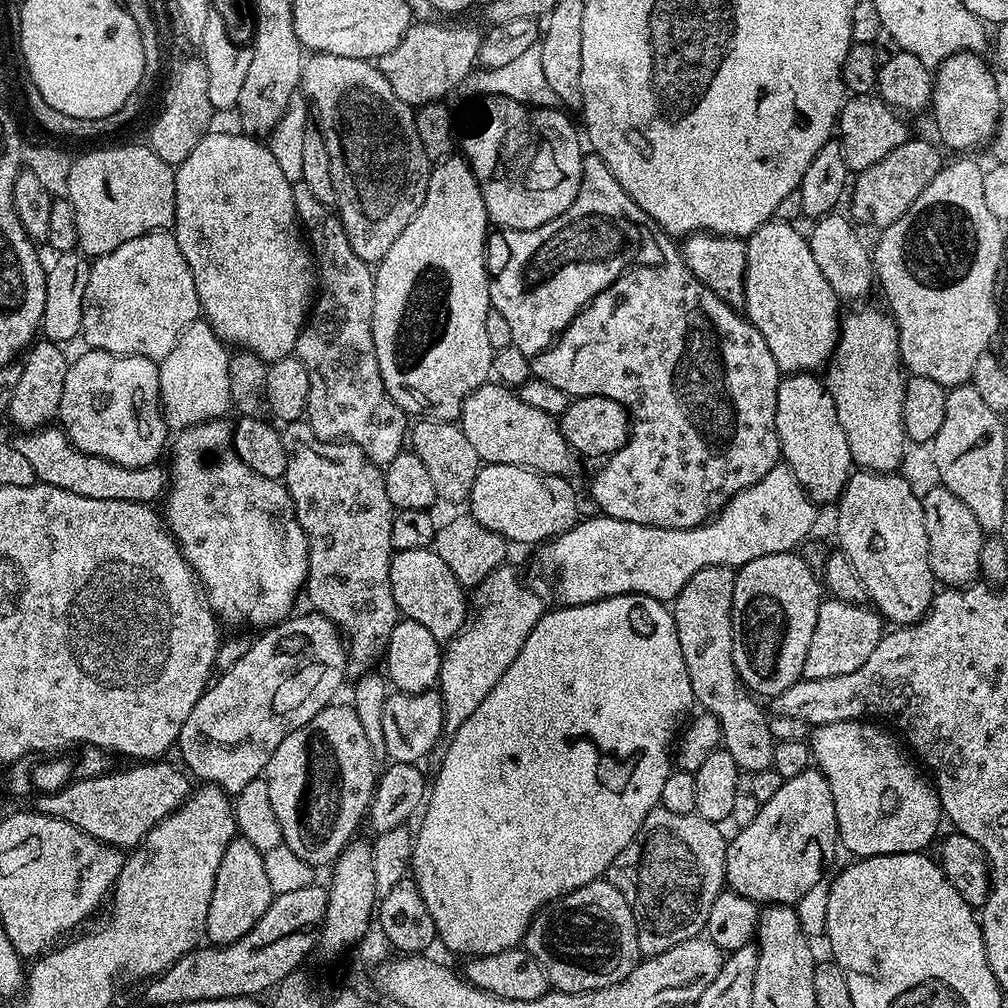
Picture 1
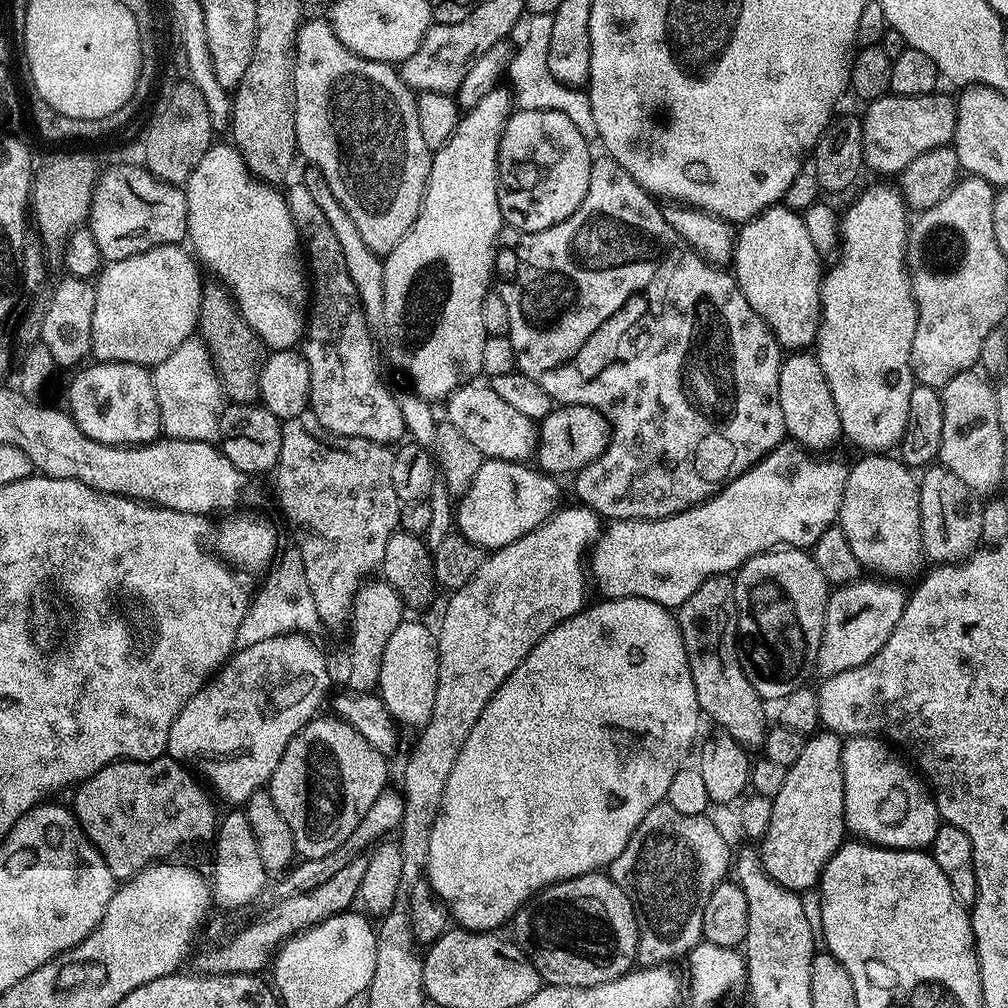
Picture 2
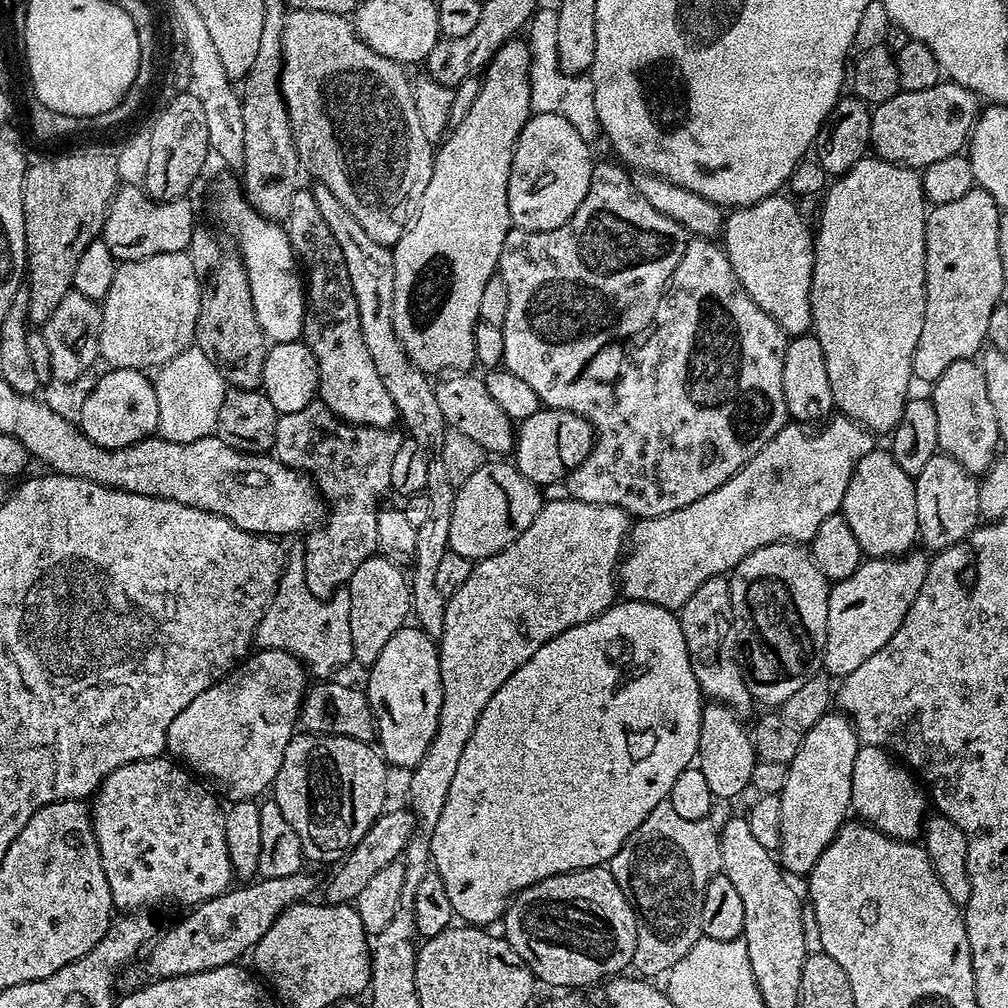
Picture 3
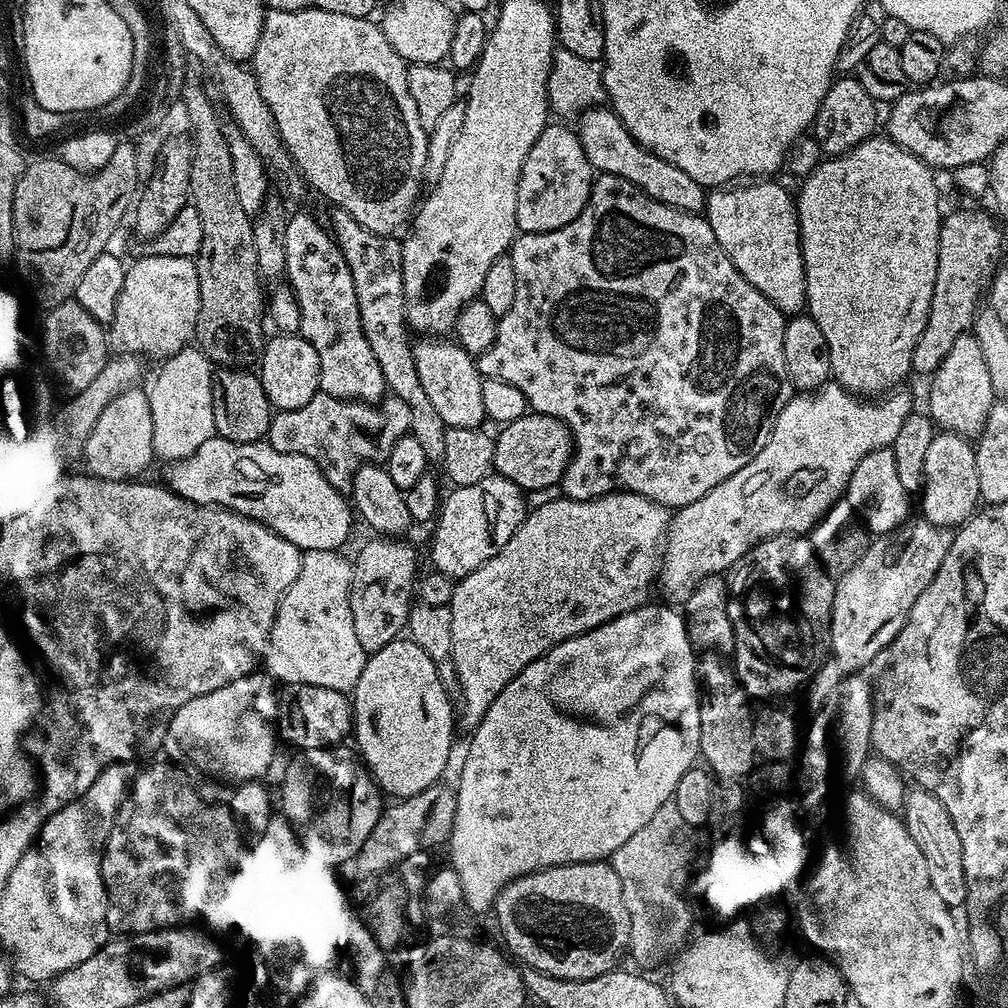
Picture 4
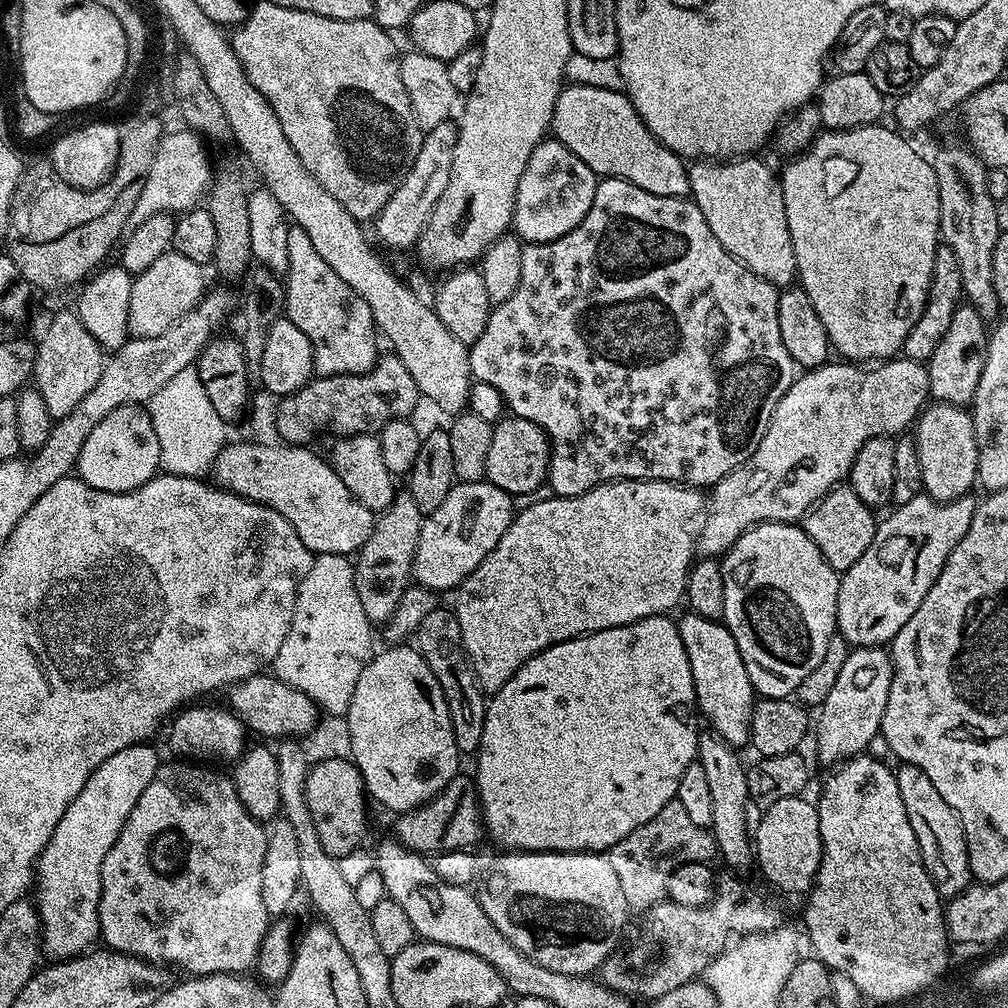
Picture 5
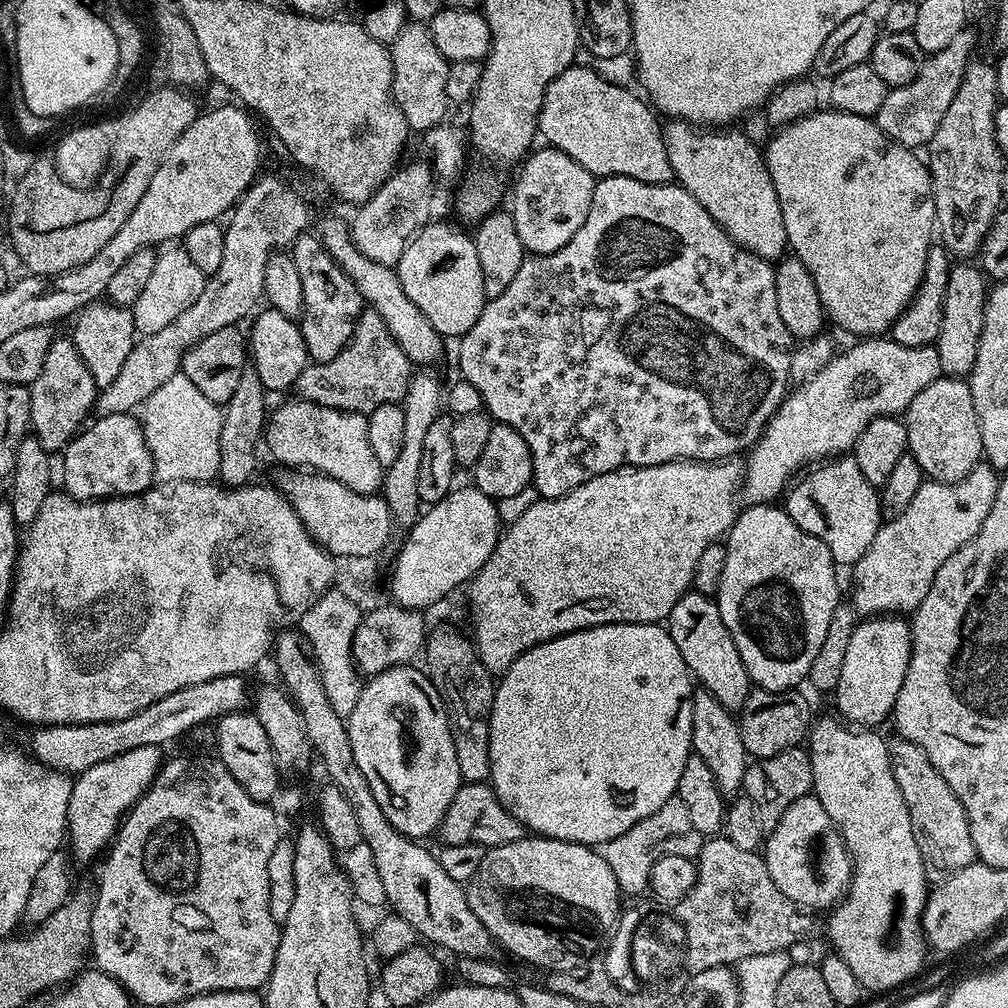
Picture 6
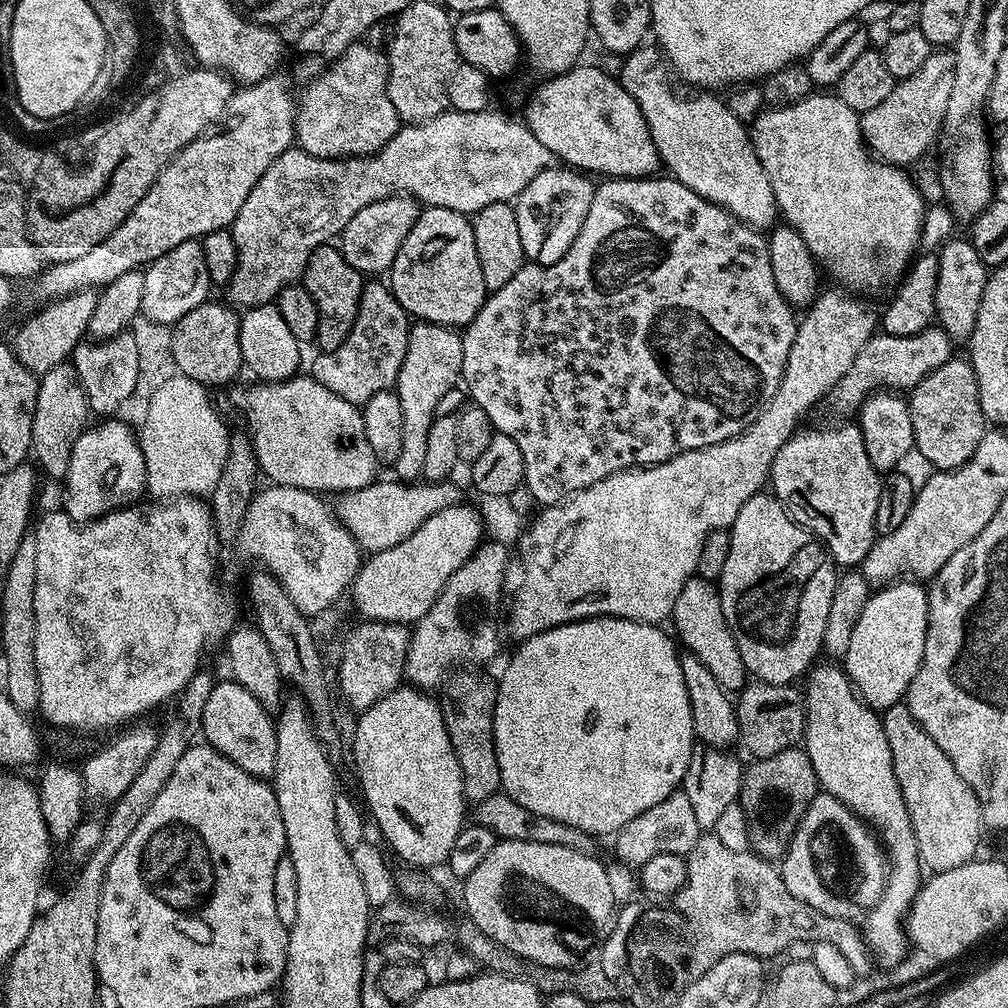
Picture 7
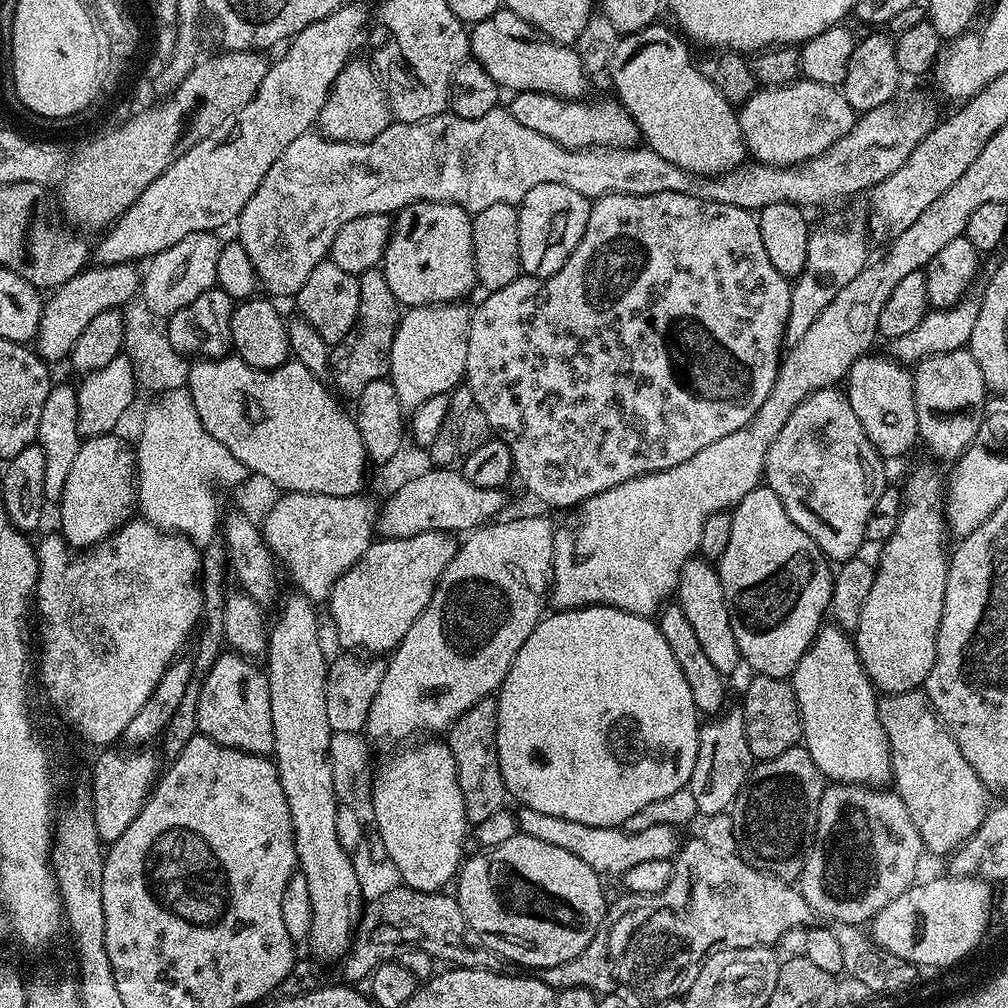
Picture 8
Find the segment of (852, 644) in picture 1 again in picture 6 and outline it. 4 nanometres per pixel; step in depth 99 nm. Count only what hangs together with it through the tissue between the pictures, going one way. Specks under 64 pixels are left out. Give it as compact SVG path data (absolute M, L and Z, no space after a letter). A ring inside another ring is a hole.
M987 462L976 465L966 478L962 478L956 484L937 484L926 482L914 494L914 499L898 518L883 521L874 534L874 542L870 542L870 550L862 554L862 558L854 566L856 572L852 576L852 597L850 603L861 617L871 618L885 614L911 614L930 594L930 586L934 582L934 574L966 542L970 542L982 530L982 522L986 522L986 514L990 514L990 506L994 506L994 498L998 494L1000 476L997 469Z

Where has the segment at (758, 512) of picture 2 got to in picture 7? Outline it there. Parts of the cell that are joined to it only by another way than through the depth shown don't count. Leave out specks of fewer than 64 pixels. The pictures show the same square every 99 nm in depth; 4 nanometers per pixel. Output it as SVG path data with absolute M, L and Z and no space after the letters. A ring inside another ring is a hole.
M933 326L922 330L920 336L907 336L906 338L894 338L883 334L874 334L858 350L858 358L854 358L854 366L842 374L842 378L830 393L832 408L836 412L855 413L860 405L867 401L870 394L877 390L911 390L915 388L922 378L926 378L938 366L953 359L954 341L940 329Z

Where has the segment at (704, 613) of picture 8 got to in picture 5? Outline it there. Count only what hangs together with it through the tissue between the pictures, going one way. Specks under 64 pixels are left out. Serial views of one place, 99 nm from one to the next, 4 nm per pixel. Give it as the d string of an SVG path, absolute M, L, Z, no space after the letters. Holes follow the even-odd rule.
M691 610L685 613L684 617L679 617L678 627L694 678L699 715L712 723L709 724L711 731L717 732L729 748L743 749L743 744L749 743L752 734L750 722L758 697L752 689L750 674L746 674L738 642L734 642L734 634L730 634L730 630L719 619L711 620Z

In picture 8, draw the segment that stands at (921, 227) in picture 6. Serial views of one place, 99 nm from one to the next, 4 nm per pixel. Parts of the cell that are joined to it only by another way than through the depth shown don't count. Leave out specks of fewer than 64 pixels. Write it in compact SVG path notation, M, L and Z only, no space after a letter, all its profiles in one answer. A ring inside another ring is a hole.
M803 78L791 84L761 87L739 105L740 129L751 159L788 168L822 154L856 124L858 113L846 102L839 87Z

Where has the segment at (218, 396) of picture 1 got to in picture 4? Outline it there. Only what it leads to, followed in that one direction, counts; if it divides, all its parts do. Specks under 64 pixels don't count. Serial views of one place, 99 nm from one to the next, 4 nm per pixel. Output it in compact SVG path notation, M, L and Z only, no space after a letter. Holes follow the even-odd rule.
M189 346L167 357L147 389L150 414L154 418L154 453L164 462L181 460L216 435L214 426L214 365L199 347Z

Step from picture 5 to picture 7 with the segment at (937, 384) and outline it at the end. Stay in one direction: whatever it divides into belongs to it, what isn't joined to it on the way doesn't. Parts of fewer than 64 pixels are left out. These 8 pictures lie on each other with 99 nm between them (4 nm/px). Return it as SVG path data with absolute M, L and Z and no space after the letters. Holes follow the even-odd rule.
M952 238L939 249L938 255L938 290L936 291L935 323L954 342L966 342L971 338L974 326L978 322L978 306L982 306L982 294L986 290L986 282L990 275L987 264L978 258L978 250L974 250L971 239L956 240Z

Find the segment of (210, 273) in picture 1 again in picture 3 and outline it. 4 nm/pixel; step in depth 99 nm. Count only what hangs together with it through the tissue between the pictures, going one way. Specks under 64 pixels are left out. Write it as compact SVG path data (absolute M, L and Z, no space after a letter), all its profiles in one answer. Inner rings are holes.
M228 180L217 186L216 200L220 203L220 216L224 219L229 234L233 236L231 239L234 247L244 264L246 278L250 282L254 314L265 336L272 344L301 339L304 334L306 284L287 232L277 221L267 220L262 214L255 212L243 191L239 187L232 188Z

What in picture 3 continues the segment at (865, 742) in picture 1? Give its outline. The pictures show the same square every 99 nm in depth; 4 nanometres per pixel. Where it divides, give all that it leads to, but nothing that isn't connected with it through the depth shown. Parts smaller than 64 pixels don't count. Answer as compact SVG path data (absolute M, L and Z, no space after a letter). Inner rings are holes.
M861 745L851 774L851 809L861 821L871 824L885 836L910 842L923 831L928 800L913 775L903 765L894 768L890 759L891 755L883 748Z

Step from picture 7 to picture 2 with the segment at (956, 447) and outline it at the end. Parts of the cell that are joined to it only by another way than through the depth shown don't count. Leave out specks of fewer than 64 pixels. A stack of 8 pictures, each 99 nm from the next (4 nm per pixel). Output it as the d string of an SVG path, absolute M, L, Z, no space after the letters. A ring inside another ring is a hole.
M932 466L924 474L918 480L918 531L924 543L923 555L936 560L932 562L937 565L967 560L981 543L981 501L948 468Z

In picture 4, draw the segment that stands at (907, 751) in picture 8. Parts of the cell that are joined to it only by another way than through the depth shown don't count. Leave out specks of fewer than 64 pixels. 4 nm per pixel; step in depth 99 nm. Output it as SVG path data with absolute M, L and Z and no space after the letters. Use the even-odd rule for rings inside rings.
M912 786L907 789L902 807L902 819L910 830L910 838L918 842L918 850L922 850L922 858L926 858L926 870L930 870L930 884L946 906L953 910L963 909L968 902L966 894L966 866L962 866L962 838L958 838L958 830L954 830L954 822L950 819L950 810L934 798L926 789Z

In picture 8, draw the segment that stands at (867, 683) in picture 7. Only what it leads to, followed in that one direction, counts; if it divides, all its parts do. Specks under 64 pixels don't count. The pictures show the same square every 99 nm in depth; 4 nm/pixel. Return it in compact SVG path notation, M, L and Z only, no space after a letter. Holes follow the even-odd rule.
M924 464L921 468L916 468L908 476L908 481L902 484L902 495L904 497L904 509L900 512L898 518L898 526L894 526L894 534L890 534L890 538L885 540L880 552L880 564L875 565L876 577L874 578L874 586L870 586L870 595L867 596L866 602L862 606L862 618L858 618L858 626L854 633L854 643L856 652L860 655L860 661L864 667L864 673L872 679L872 687L881 693L889 692L914 692L923 685L925 678L930 674L930 670L934 666L934 658L936 657L936 643L938 642L938 626L942 622L942 602L946 594L946 574L948 573L949 553L944 552L944 536L946 537L946 484L940 476L931 468L930 465Z

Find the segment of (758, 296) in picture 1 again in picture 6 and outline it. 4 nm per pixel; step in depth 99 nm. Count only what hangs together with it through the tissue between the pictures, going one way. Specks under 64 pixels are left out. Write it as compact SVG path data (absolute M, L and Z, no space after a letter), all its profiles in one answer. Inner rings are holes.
M681 119L669 124L672 125L669 128L667 125L662 135L675 183L686 189L704 207L706 214L710 214L710 218L714 218L714 222L726 230L735 244L766 261L779 261L789 251L788 235L782 222L782 206L778 206L778 194L774 194L770 170L764 165L763 151L740 130L713 130L708 126L693 126Z

